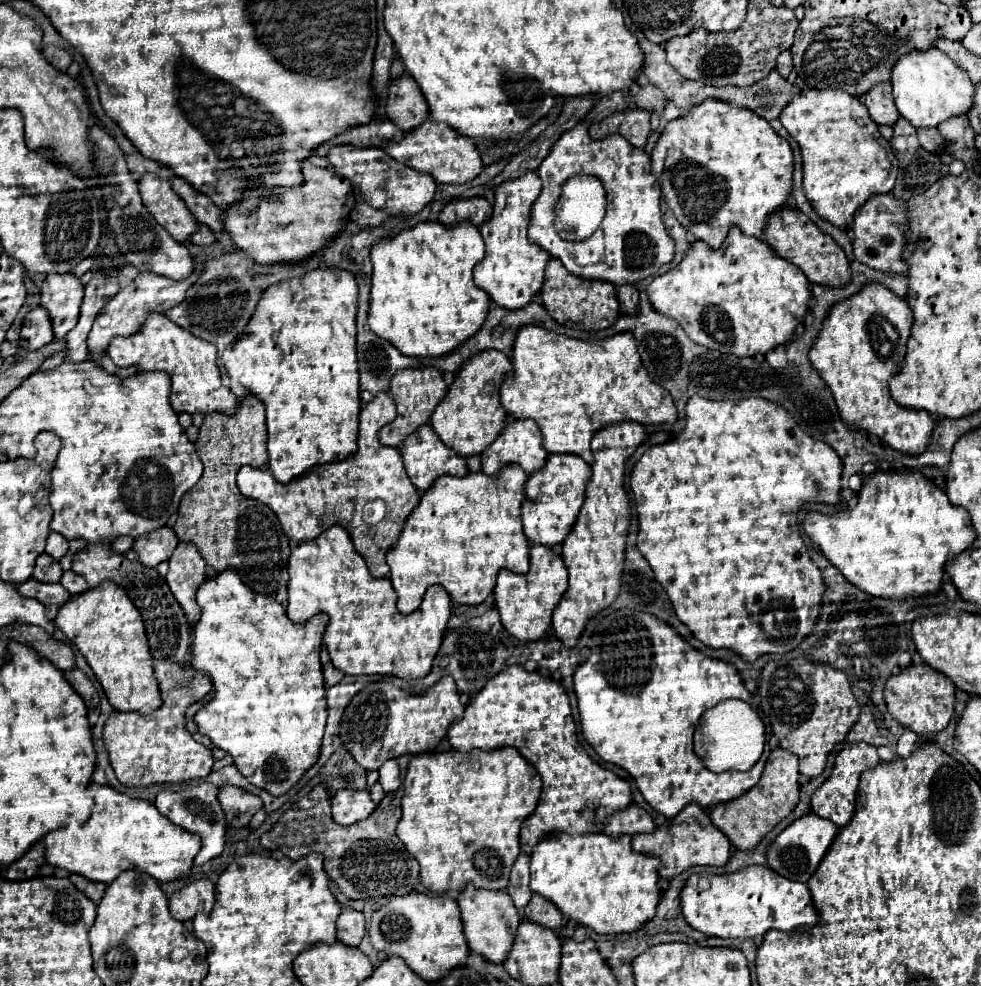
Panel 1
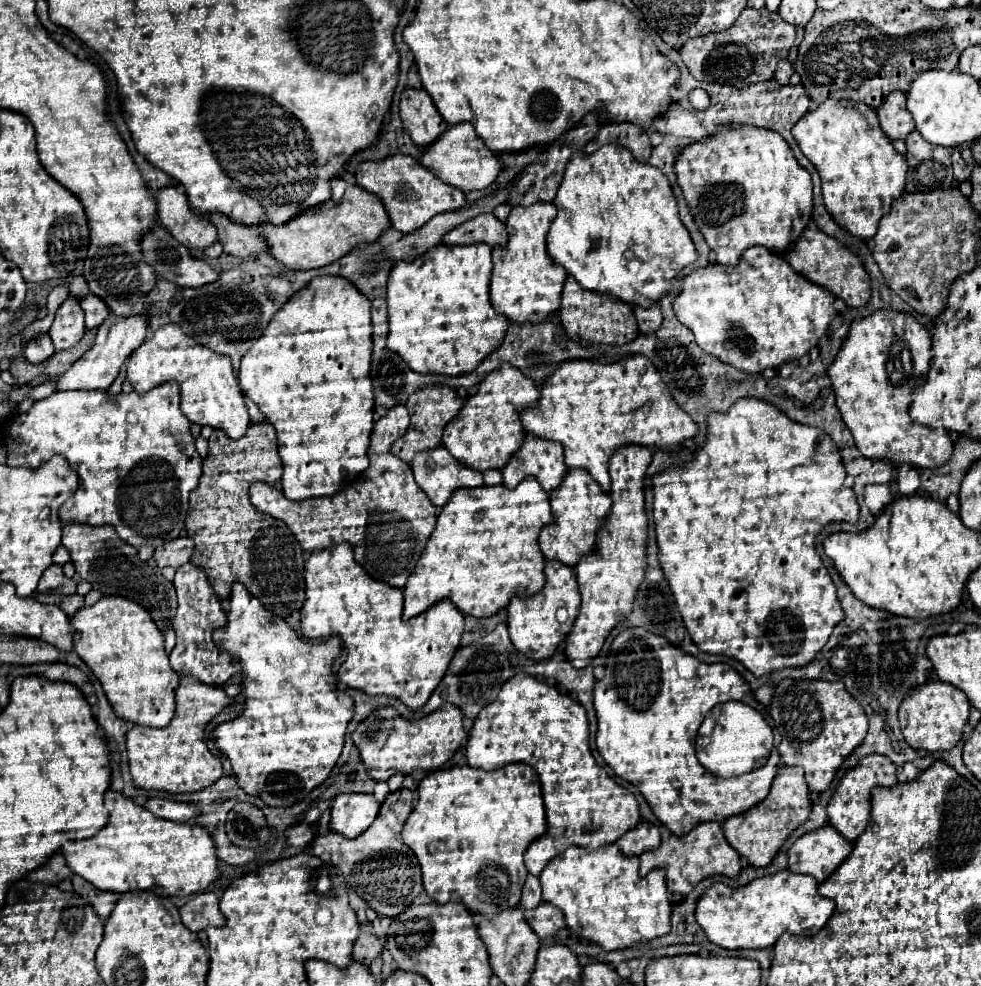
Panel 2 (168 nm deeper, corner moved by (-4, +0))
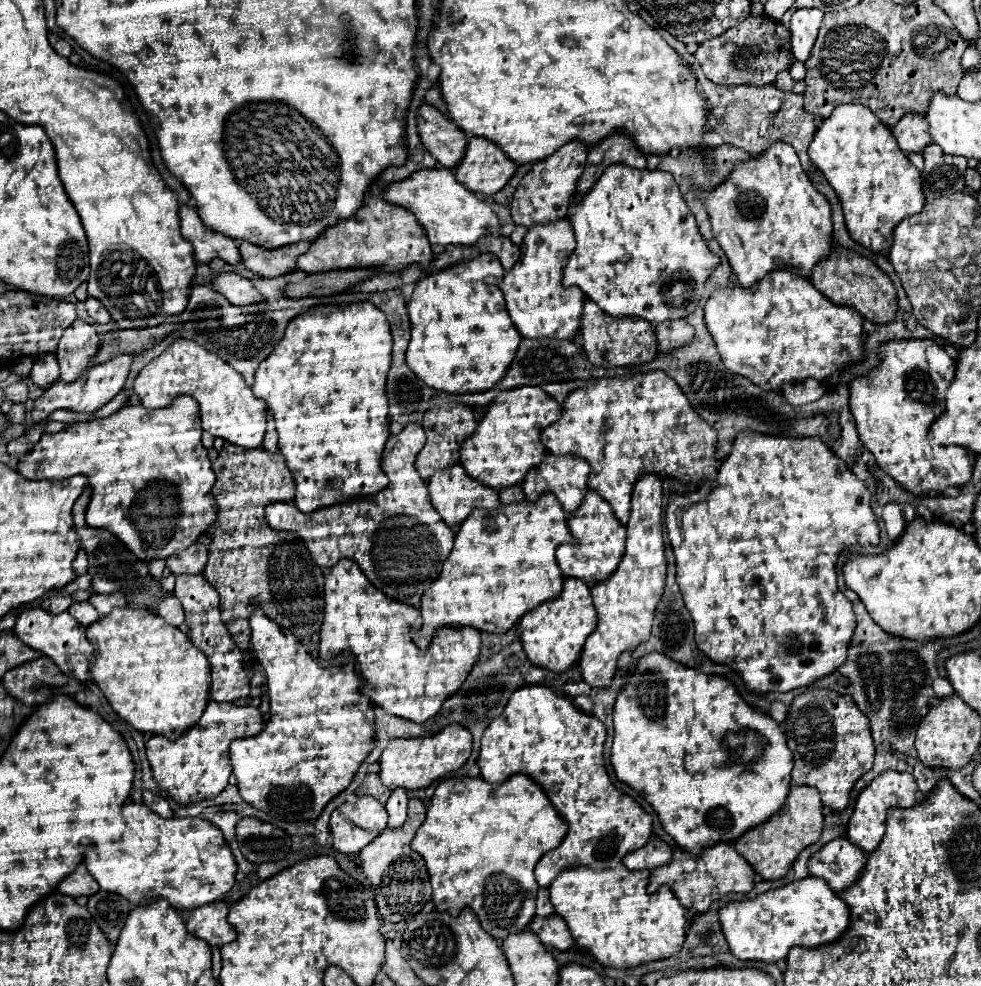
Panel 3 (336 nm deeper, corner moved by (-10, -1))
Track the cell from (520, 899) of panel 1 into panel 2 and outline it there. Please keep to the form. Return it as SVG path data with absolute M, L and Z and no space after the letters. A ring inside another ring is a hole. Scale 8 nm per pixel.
M528 875L524 891L522 891L522 909L536 909L542 903L542 891L540 891L540 881L534 875Z

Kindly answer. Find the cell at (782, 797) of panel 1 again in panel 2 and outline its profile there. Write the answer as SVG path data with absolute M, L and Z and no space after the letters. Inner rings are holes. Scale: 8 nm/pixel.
M780 767L778 775L774 777L770 795L742 815L734 815L722 823L724 835L728 843L752 865L752 867L766 867L778 855L784 841L808 821L812 809L810 789L804 781L804 771L800 767Z

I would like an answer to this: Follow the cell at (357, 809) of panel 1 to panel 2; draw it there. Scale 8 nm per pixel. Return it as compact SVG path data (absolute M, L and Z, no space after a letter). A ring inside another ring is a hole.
M340 793L330 807L330 831L340 833L346 839L356 839L374 823L378 811L380 803L374 799L374 795Z

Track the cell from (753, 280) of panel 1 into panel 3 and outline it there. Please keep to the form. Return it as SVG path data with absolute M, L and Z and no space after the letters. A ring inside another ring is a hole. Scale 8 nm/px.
M772 270L750 288L716 288L704 304L704 322L726 370L746 376L764 390L776 390L786 382L802 382L806 378L824 382L834 370L862 358L862 316L854 308L830 302L808 278L788 270Z

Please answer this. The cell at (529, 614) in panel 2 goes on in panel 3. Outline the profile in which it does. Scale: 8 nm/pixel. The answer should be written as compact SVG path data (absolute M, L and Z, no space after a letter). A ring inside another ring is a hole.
M564 578L564 588L560 596L528 610L518 624L522 632L520 640L530 662L554 672L564 672L580 658L584 640L596 628L596 612L588 584L578 578Z

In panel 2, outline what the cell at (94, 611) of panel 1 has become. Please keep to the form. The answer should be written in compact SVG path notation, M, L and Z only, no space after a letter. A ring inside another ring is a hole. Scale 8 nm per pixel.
M102 597L92 607L82 607L70 619L74 627L74 651L80 659L92 669L96 679L102 683L102 689L116 713L118 719L124 719L134 725L152 725L152 727L166 727L176 709L174 693L178 689L178 673L172 669L168 653L164 649L164 635L138 603L132 603L124 597Z

